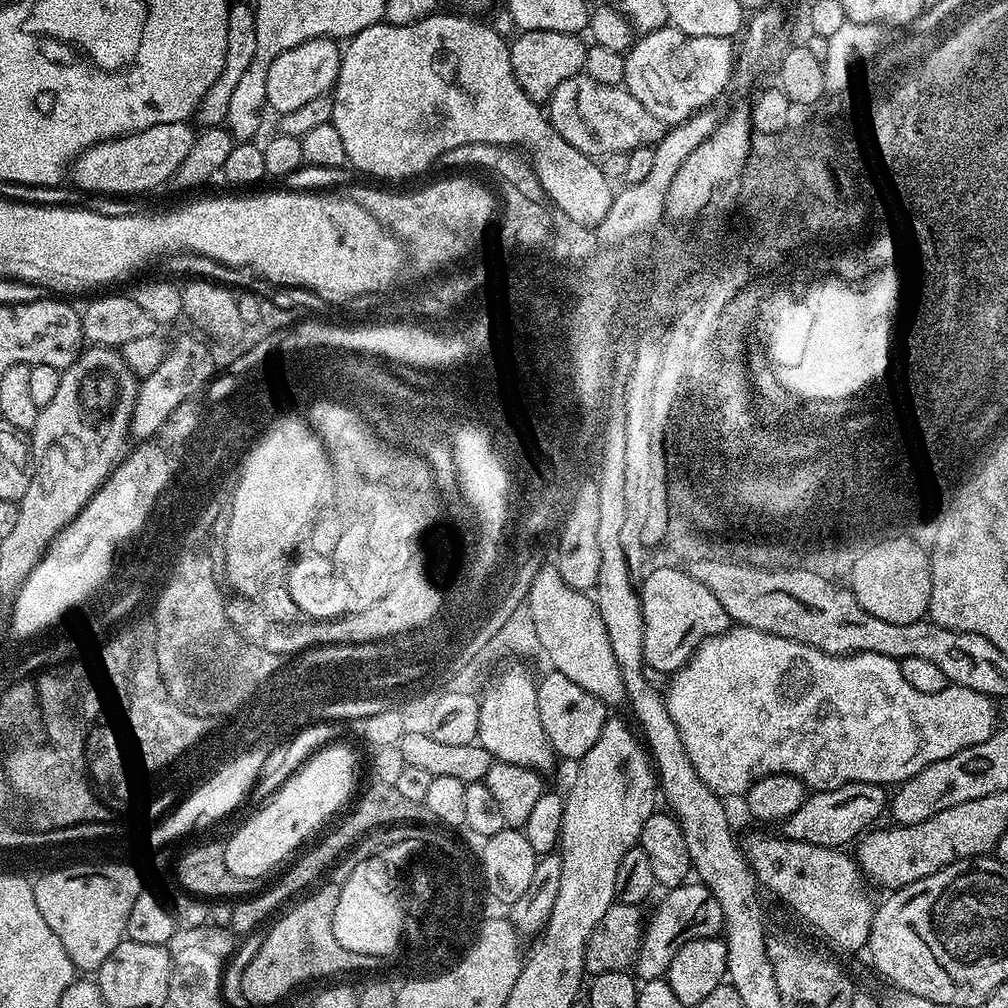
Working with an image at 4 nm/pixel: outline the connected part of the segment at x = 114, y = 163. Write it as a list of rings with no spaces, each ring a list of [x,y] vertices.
[[[188,122],[155,124],[144,132],[131,132],[129,136],[91,144],[71,165],[71,183],[80,190],[113,192],[116,196],[124,196],[127,192],[148,192],[159,184],[168,184],[197,138],[197,133],[192,132],[191,127],[193,125]]]

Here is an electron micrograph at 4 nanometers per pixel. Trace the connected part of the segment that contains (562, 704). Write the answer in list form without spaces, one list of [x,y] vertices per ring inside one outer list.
[[[548,670],[544,677],[539,677],[536,686],[538,698],[538,718],[542,718],[542,730],[546,730],[546,738],[552,744],[552,751],[557,757],[565,756],[572,762],[579,762],[598,742],[598,734],[602,734],[602,726],[610,719],[610,712],[590,690],[582,690],[578,682],[570,682],[566,674]]]

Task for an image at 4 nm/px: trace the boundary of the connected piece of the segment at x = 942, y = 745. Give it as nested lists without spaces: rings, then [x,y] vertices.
[[[741,626],[729,627],[728,631],[717,636],[707,636],[690,659],[678,671],[671,673],[668,692],[663,693],[664,705],[678,726],[678,734],[682,738],[682,746],[689,755],[690,762],[698,778],[721,798],[728,796],[743,797],[748,787],[763,776],[796,776],[804,781],[805,789],[812,792],[834,790],[838,786],[846,786],[854,782],[879,784],[881,786],[899,786],[914,774],[918,774],[926,766],[934,762],[942,762],[942,758],[950,758],[950,754],[958,754],[958,750],[966,750],[978,742],[986,742],[998,728],[998,708],[993,697],[983,696],[974,690],[966,690],[949,686],[938,690],[938,694],[922,694],[902,678],[900,660],[887,657],[885,654],[870,652],[853,652],[849,655],[832,655],[824,653],[814,646],[803,645],[802,642],[787,640],[762,630]]]

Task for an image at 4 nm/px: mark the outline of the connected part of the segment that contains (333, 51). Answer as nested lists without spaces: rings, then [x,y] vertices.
[[[327,36],[281,50],[267,75],[267,107],[273,108],[276,114],[293,112],[298,106],[306,106],[306,102],[314,102],[314,98],[331,93],[336,86],[341,55],[341,45]]]

